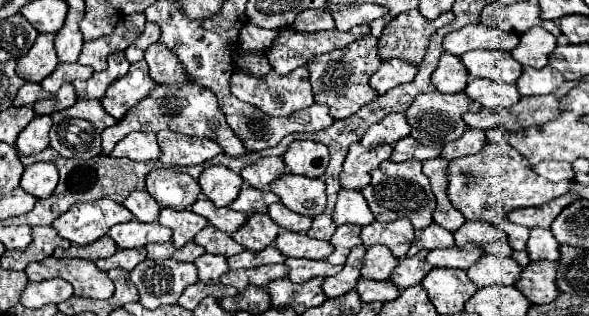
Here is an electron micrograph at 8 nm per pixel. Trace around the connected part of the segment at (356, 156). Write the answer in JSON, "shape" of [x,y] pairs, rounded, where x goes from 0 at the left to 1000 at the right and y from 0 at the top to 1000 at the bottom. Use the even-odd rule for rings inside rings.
{"shape":[[[599,449],[593,462],[593,487],[582,513],[579,538],[579,589],[613,601],[630,570],[630,538],[640,532],[650,506],[660,506],[664,462],[640,462],[633,475],[620,475],[610,449]]]}

